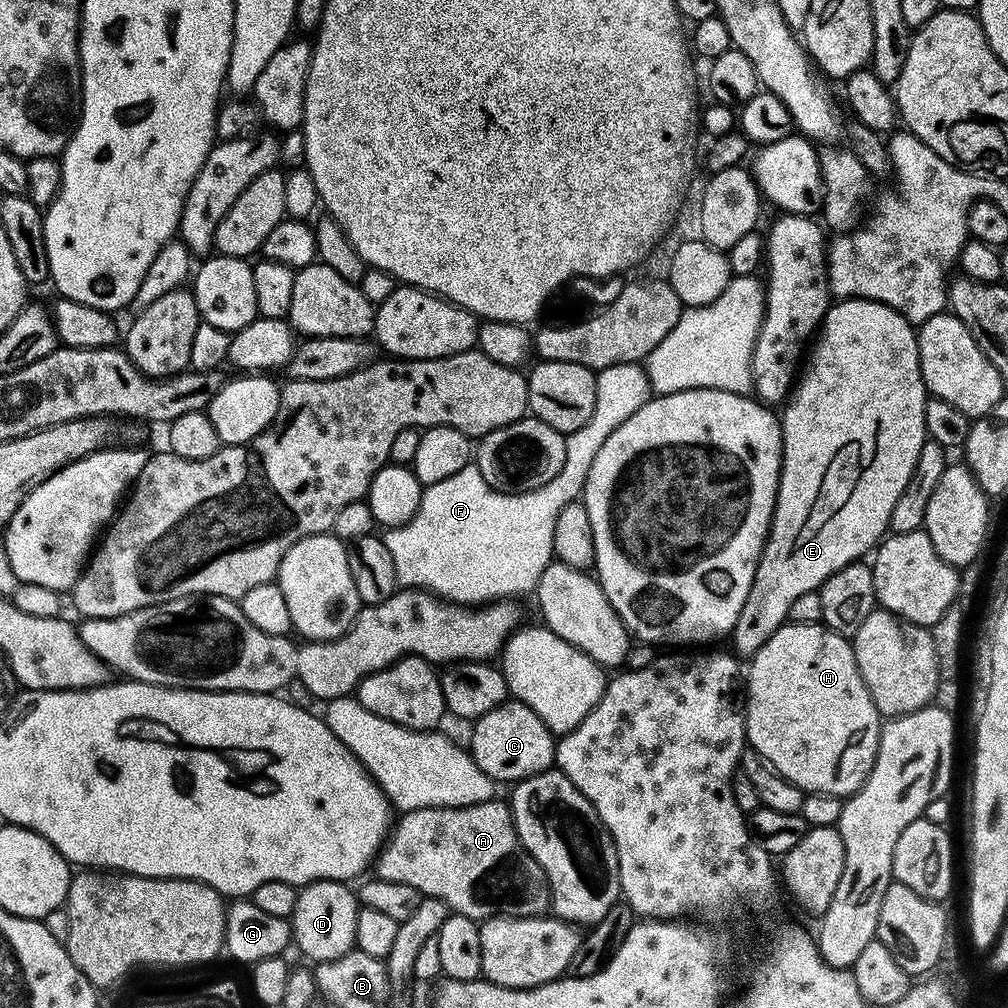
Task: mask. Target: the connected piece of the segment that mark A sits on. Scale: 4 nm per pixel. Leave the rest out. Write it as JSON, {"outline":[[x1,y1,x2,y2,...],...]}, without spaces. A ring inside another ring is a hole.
{"outline":[[499,798,465,808,419,808,403,813,376,854,374,876,386,882,406,882,406,886,414,886,421,897,438,898,455,915,477,922,499,915,546,916,552,907,552,892,544,871,522,846,512,821,511,807]]}

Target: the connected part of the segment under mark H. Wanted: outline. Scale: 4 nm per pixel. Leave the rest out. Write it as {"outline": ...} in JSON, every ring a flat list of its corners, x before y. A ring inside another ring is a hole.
{"outline":[[786,622,757,650,755,656,751,657,750,664,752,664,752,669,748,672,746,740,751,748,758,750,758,754,762,754,762,758,770,761,774,766,774,770,778,770,778,774,782,774,782,778,794,782,794,786,798,786,806,794,821,792,822,794,847,798,852,793,859,792,876,761,876,751,880,745,882,717,870,698,870,690,866,690,866,686,862,682,862,674,856,665,851,643,845,637,839,636,836,632,831,632,829,628,825,628,823,623,790,624]]}

